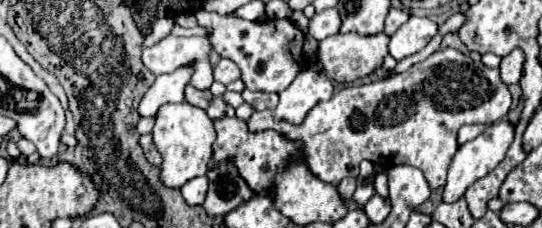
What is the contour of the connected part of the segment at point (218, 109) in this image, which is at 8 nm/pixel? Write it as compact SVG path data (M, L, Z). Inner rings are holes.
M215 97L213 101L211 101L211 105L209 105L209 109L207 109L207 115L211 117L211 119L223 119L225 117L225 101L223 101L223 97Z

